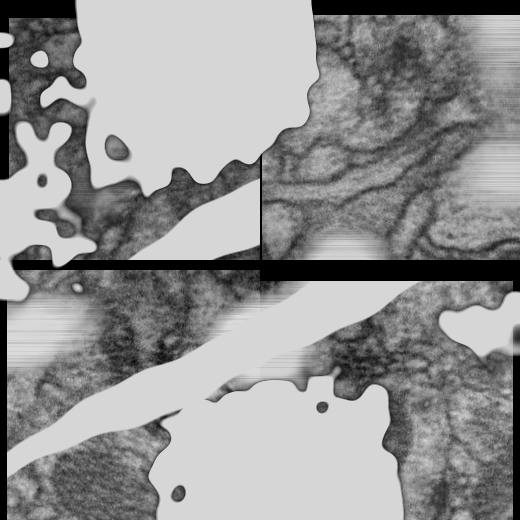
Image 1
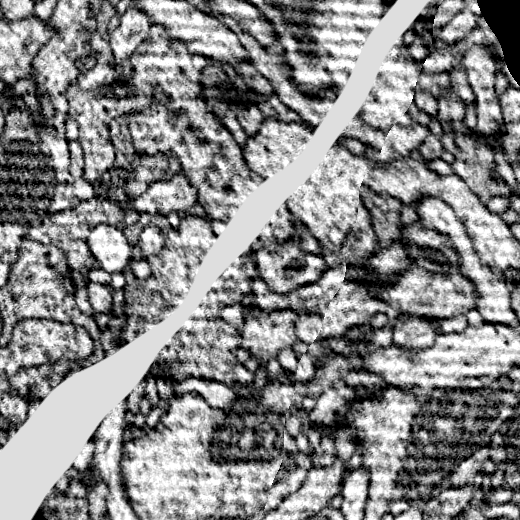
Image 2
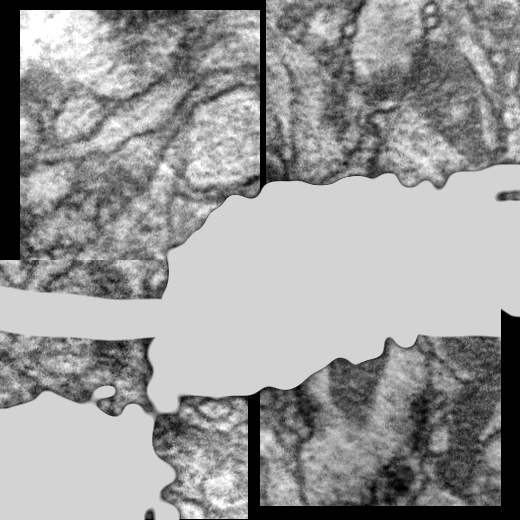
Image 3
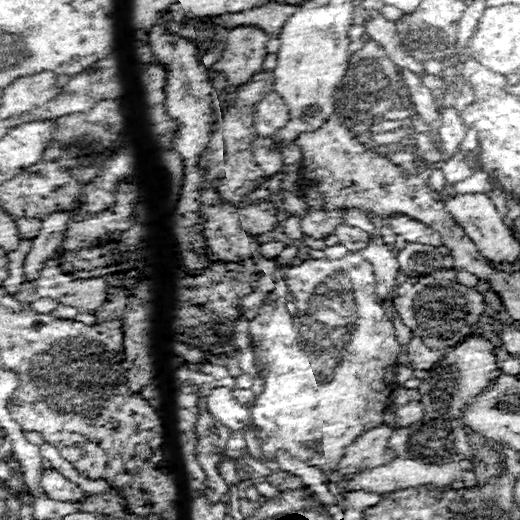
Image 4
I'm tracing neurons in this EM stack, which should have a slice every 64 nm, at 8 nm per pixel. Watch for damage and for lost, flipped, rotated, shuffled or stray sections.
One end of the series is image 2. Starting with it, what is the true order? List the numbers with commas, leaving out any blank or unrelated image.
2, 4, 3, 1

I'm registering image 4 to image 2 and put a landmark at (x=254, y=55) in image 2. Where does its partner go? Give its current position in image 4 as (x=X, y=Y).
(x=62, y=106)

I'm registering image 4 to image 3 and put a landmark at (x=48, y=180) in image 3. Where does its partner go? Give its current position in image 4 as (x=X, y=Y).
(x=9, y=149)

